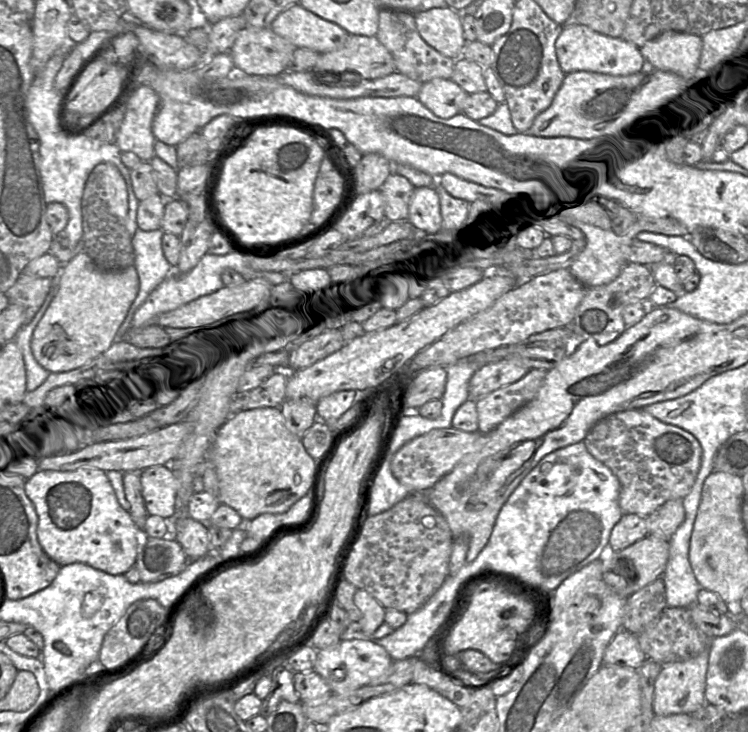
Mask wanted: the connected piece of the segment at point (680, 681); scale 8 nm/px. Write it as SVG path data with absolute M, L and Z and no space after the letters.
M709 650L688 660L676 661L662 666L655 681L653 711L656 716L693 714L707 702L705 699L706 675Z

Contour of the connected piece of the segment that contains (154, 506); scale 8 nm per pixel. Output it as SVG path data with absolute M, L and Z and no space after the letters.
M155 465L139 474L147 513L164 519L176 519L177 479L172 470L166 465Z

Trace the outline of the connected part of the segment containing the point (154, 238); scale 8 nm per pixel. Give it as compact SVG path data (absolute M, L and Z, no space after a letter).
M137 229L133 236L134 263L139 277L139 292L129 311L136 311L149 294L174 270L162 250L164 231Z

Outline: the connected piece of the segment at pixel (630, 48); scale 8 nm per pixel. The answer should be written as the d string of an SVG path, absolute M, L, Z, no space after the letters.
M584 25L564 26L555 47L559 65L565 75L587 71L612 76L628 76L641 72L645 64L640 49L631 42L623 38L602 35Z

